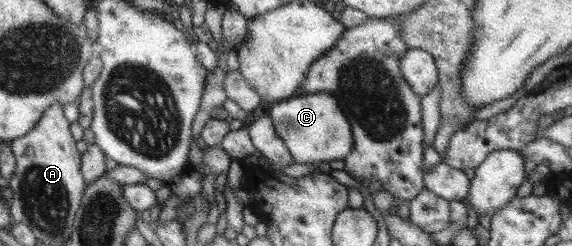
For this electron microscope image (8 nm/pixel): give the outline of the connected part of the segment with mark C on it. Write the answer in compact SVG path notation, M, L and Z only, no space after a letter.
M327 92L297 94L269 104L268 117L275 134L281 138L294 162L325 167L331 160L345 158L352 150L349 121L335 97Z

